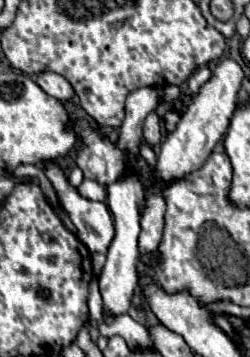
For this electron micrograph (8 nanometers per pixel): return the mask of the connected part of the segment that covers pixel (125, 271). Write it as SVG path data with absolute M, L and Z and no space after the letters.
M118 180L118 184L110 184L108 188L108 208L114 216L114 226L116 226L116 236L108 248L106 254L106 264L102 268L102 274L98 278L100 282L100 294L102 294L102 312L104 316L122 316L128 312L130 304L132 304L132 296L134 290L138 286L138 236L140 236L140 210L138 204L142 202L144 196L144 188L142 188L142 180Z

